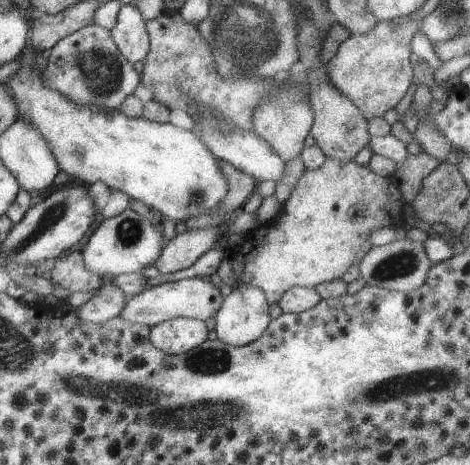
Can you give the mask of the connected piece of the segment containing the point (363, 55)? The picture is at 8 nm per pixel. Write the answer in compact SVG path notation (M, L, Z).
M379 20L368 33L352 34L345 39L337 47L334 57L323 65L327 81L360 110L367 123L374 117L382 118L385 111L394 108L410 87L412 67L408 57L412 49L409 43L419 27L417 20L398 26L389 20Z

